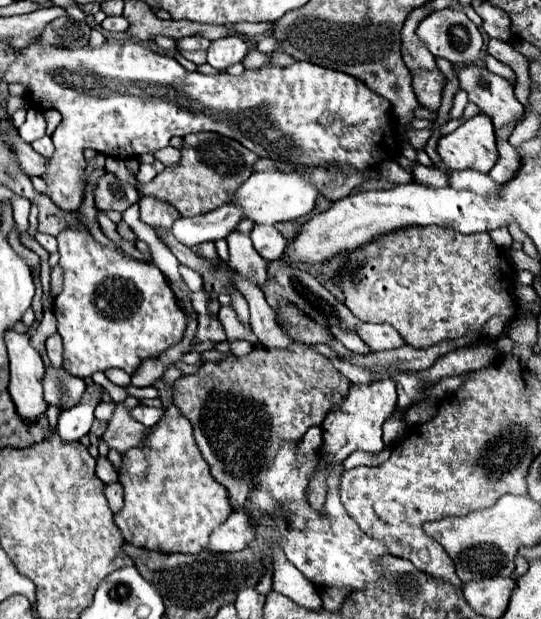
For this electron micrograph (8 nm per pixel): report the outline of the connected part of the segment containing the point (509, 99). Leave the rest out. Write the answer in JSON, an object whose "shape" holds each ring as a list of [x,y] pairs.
{"shape":[[[463,66],[459,68],[459,86],[469,94],[469,100],[475,102],[483,114],[493,120],[495,128],[503,124],[515,124],[523,118],[523,104],[513,94],[513,84],[485,66]]]}

